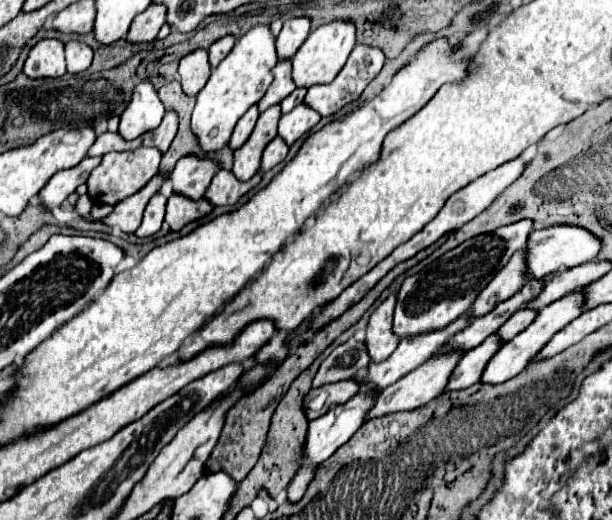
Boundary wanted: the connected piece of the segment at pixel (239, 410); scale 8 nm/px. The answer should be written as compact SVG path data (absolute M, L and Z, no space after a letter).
M442 237L440 241L436 241L430 249L424 249L422 253L418 253L418 255L414 255L412 259L408 259L408 261L404 261L404 263L400 263L400 265L396 265L394 267L394 271L390 271L384 279L380 279L378 281L378 285L374 287L374 289L370 289L370 293L366 293L366 297L360 301L360 303L356 303L356 305L352 305L342 317L338 317L336 321L332 321L332 325L326 325L326 329L320 329L320 333L318 333L318 337L314 337L314 341L310 341L310 345L302 345L302 349L294 349L294 353L286 359L286 365L282 365L282 369L278 369L278 373L274 373L274 377L270 377L270 381L266 381L266 385L262 385L262 389L256 389L254 393L248 393L246 397L242 397L240 401L236 401L230 409L228 409L228 413L226 413L226 421L224 421L224 427L222 427L222 433L220 433L220 439L218 439L218 443L216 443L216 447L214 447L214 451L212 451L212 455L208 457L208 461L206 461L206 467L204 467L204 473L216 473L216 471L226 471L226 473L230 473L236 481L242 481L248 473L250 473L250 469L256 465L256 461L258 461L258 457L260 457L260 453L262 453L262 449L264 449L264 443L266 443L266 433L268 433L268 425L270 425L270 417L272 417L272 413L274 413L274 409L276 409L276 405L278 405L278 401L284 397L284 393L286 393L286 389L292 385L292 381L342 333L342 331L346 331L348 327L352 327L364 313L366 313L366 309L380 297L380 293L400 275L400 273L404 273L404 271L408 271L410 267L414 267L416 263L420 263L422 259L426 259L432 251L436 251L440 245L442 245L442 241L446 241L446 237Z

